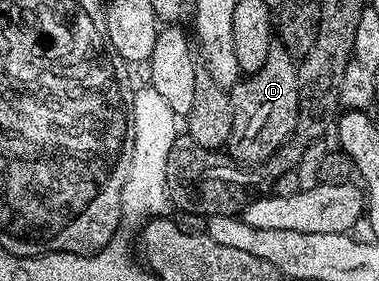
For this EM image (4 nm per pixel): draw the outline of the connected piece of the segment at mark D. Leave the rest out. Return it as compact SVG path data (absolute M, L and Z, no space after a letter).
M272 41L256 70L231 88L234 125L226 151L238 162L262 165L287 139L293 138L300 112L296 69L292 54L279 41Z

